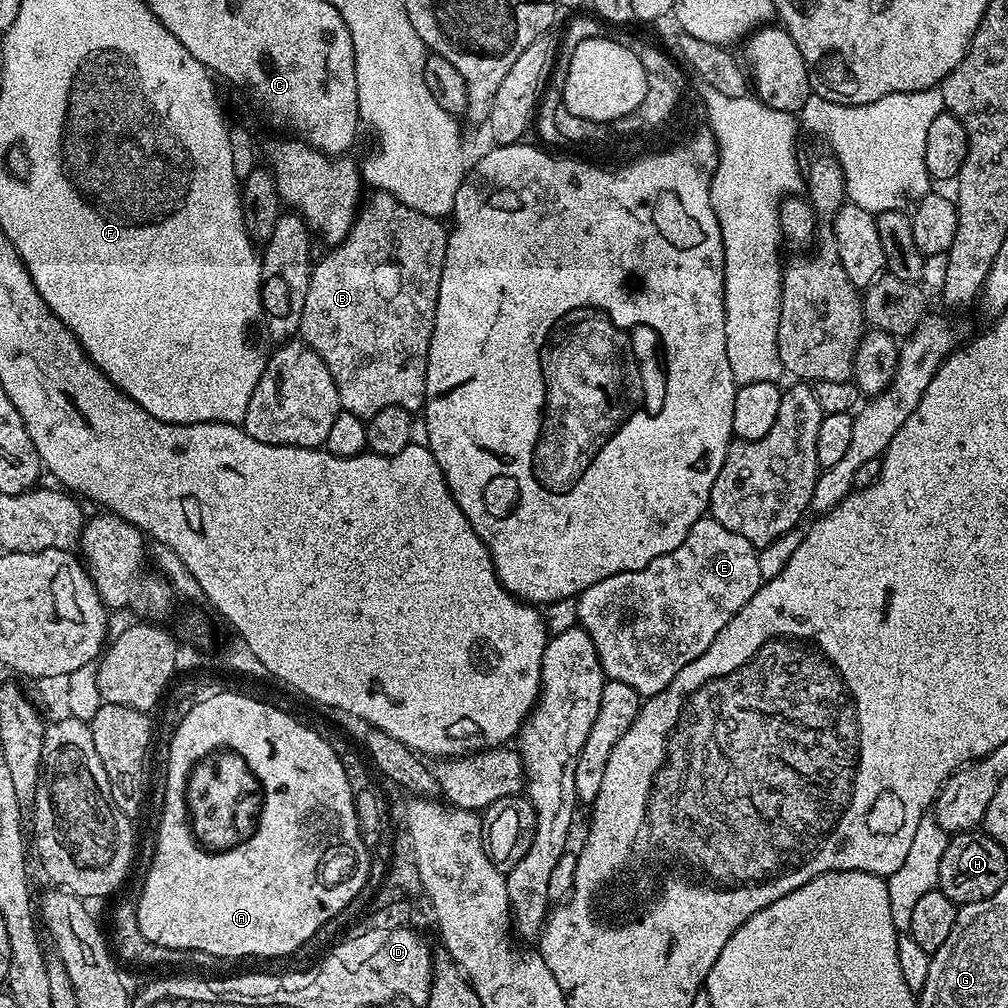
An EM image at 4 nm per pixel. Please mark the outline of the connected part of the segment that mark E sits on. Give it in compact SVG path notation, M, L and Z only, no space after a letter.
M705 518L690 526L690 534L670 554L662 554L654 558L642 570L619 572L580 593L577 604L579 627L590 634L594 646L598 650L600 665L608 680L626 682L626 686L634 689L639 696L647 698L657 696L682 670L682 666L690 666L706 650L710 650L710 642L718 638L718 634L754 598L760 589L762 577L758 570L758 549L742 534L734 534L734 530L726 530L722 522Z

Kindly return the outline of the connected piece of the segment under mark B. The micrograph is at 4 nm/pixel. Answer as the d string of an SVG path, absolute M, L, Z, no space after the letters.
M379 190L363 201L362 211L352 223L352 229L339 244L329 247L324 257L317 259L312 265L310 286L306 290L306 302L302 310L299 339L308 344L326 362L330 374L334 378L334 386L338 386L338 398L343 411L361 418L378 414L378 410L386 410L390 406L399 406L402 410L416 414L424 407L426 394L426 366L428 365L428 347L434 334L436 307L438 306L438 290L442 282L442 266L446 262L446 246L448 245L449 225L441 217L430 214L418 214L418 210L410 210L402 202L398 202L389 192Z

